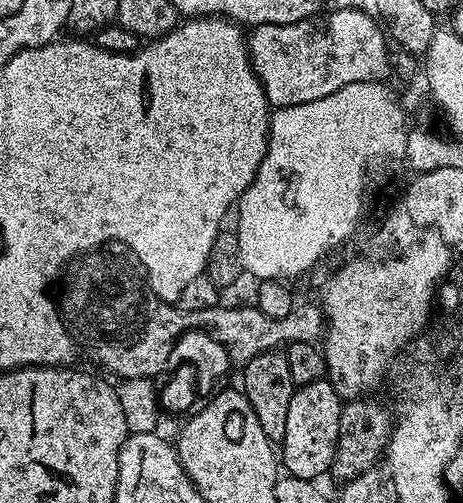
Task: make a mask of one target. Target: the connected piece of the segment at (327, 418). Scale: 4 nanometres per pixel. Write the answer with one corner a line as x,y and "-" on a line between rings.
328,379
295,388
292,403
288,403
288,423
284,423
284,439
280,442
280,461
289,476
314,481
321,473
330,473
343,404
343,398
338,396

